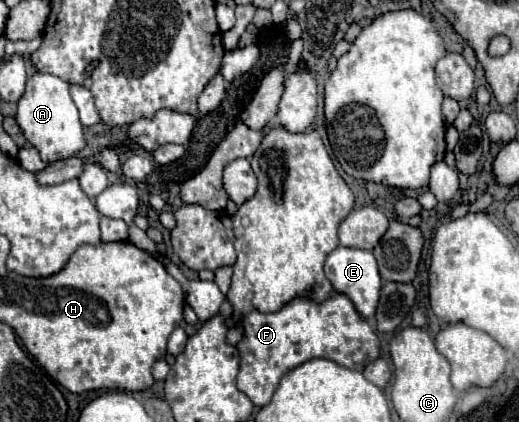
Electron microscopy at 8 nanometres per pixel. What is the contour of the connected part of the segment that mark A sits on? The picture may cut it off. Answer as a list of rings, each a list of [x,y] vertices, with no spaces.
[[[35,72],[31,78],[27,78],[25,94],[19,100],[17,122],[23,128],[23,134],[27,136],[27,140],[41,152],[41,158],[45,162],[75,156],[85,146],[83,124],[79,120],[77,106],[69,94],[69,86],[71,86],[69,82],[53,74]]]

